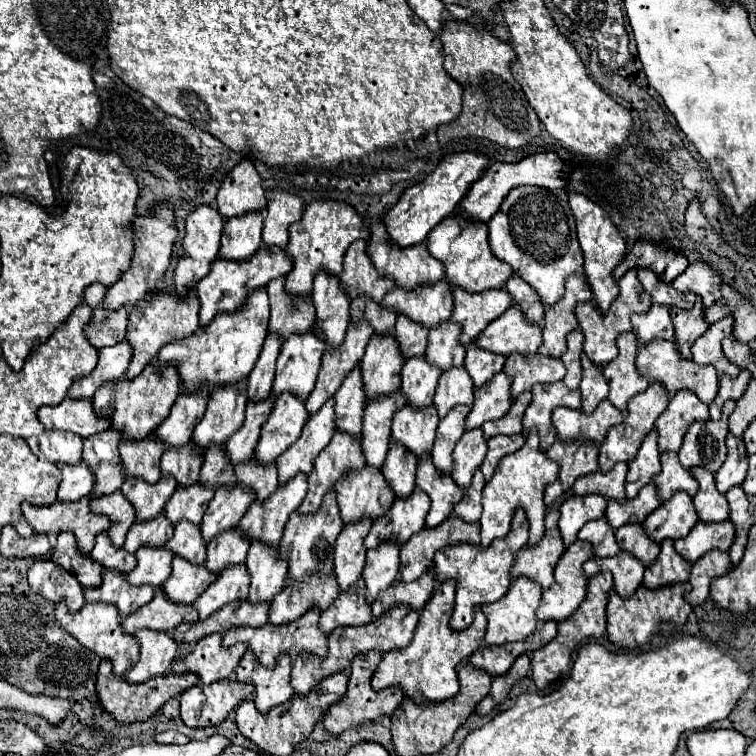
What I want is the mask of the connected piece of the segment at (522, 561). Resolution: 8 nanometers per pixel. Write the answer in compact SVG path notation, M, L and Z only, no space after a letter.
M549 509L545 515L545 535L537 545L525 545L515 559L515 565L511 569L511 577L527 575L535 579L543 589L549 589L553 585L553 569L561 555L565 553L565 543L557 527L559 511Z

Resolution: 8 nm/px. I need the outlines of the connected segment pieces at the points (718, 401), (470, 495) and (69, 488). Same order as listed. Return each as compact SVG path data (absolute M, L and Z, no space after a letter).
M741 369L741 373L737 377L721 375L721 379L719 379L719 393L711 401L711 405L709 405L709 411L711 411L711 419L713 421L717 421L717 417L721 417L721 407L723 407L723 403L727 399L739 399L745 393L749 379L751 379L749 369Z
M477 469L471 485L465 489L465 493L453 513L467 523L477 523L481 517L481 491L483 491L483 487L485 487L485 479L483 479L481 469Z
M85 461L77 465L63 465L63 481L57 491L59 501L77 501L91 493L95 485L95 473Z

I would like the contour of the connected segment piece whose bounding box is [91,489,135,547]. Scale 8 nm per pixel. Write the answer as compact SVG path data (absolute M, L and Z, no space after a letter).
M117 489L117 493L93 497L91 499L91 509L93 509L93 513L107 515L111 519L109 537L111 537L115 547L123 547L125 535L127 535L129 527L135 523L135 509L123 497L123 493Z

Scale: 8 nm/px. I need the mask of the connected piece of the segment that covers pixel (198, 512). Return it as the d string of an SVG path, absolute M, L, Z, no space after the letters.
M199 481L187 487L179 485L165 505L165 513L169 515L169 521L175 525L181 519L189 519L191 523L199 525L209 501L213 499L213 493L215 489L199 485Z

